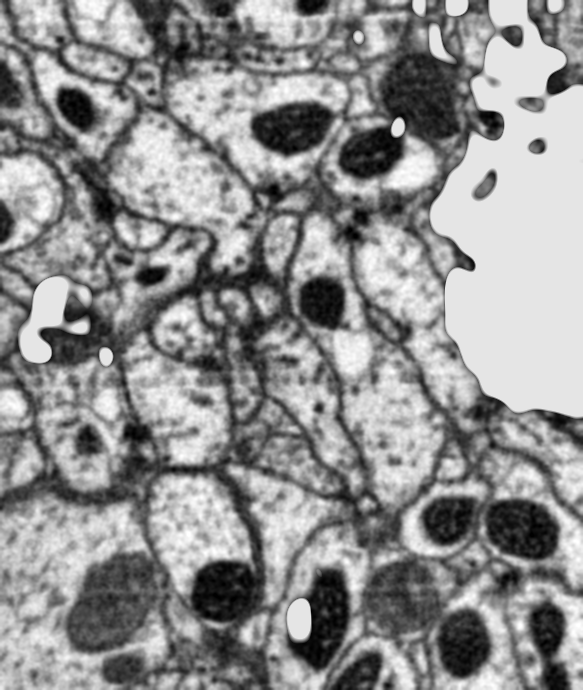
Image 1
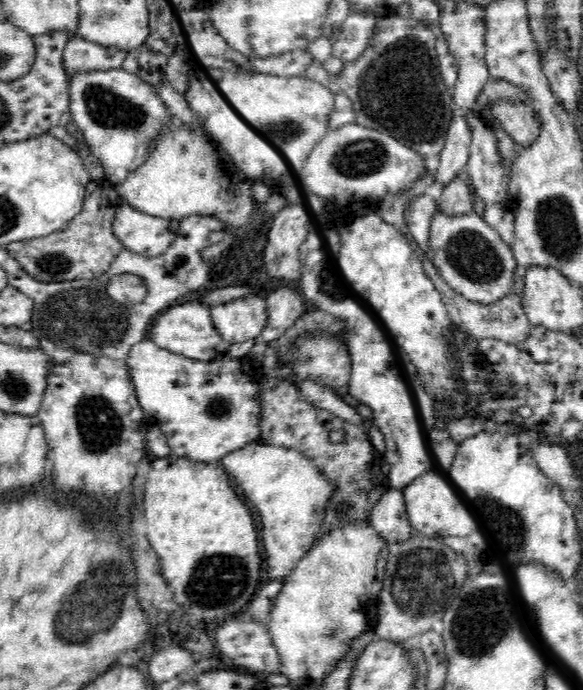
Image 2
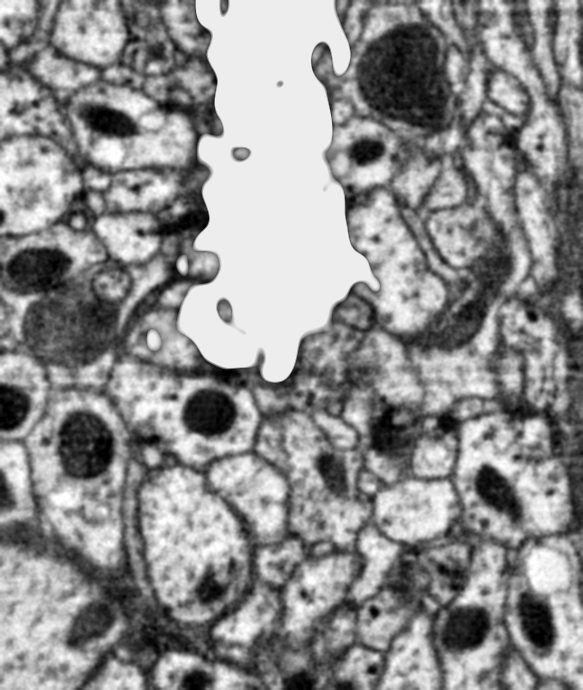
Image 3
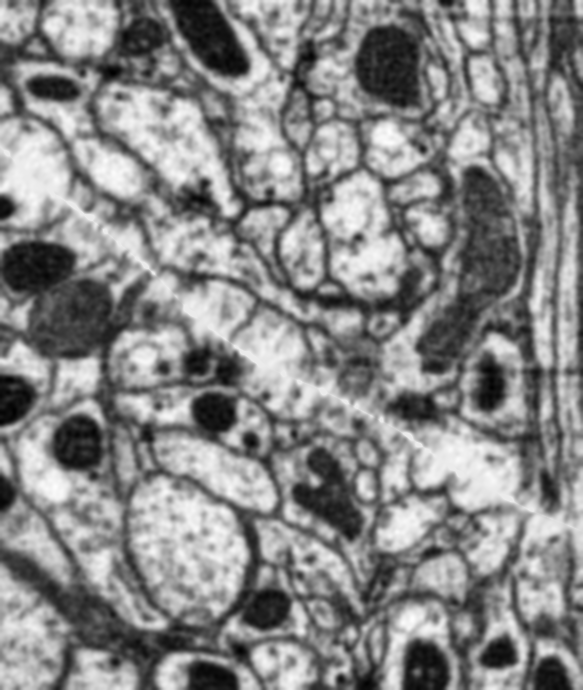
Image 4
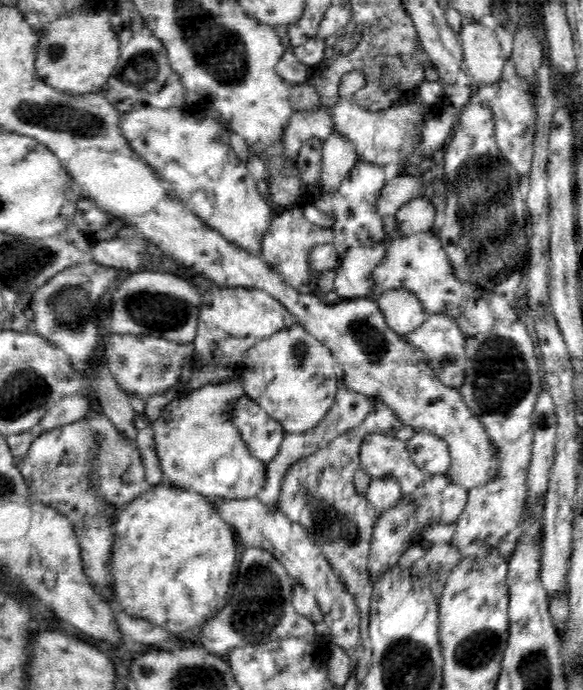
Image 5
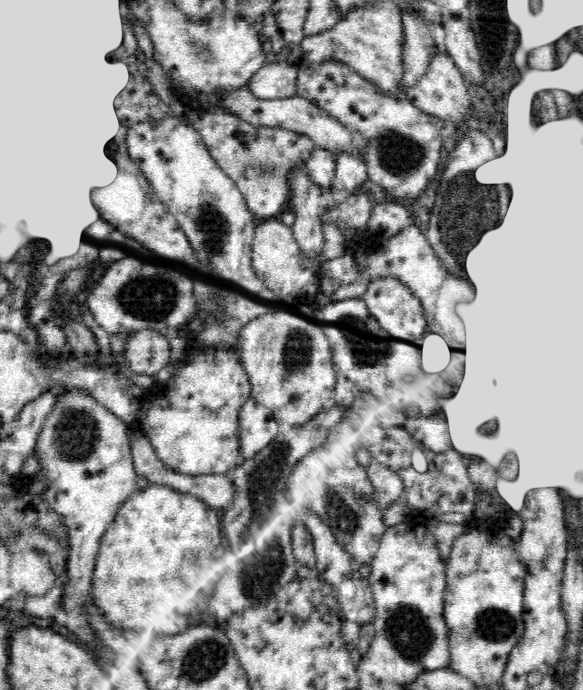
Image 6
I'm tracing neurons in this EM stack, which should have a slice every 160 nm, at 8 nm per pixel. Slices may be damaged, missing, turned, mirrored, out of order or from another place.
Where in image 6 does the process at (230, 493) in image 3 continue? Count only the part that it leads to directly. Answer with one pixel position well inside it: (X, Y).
(194, 422)

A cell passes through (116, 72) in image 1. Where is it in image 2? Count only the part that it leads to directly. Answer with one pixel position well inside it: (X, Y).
(80, 55)

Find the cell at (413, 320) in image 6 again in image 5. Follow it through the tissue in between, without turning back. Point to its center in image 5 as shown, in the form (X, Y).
(403, 313)

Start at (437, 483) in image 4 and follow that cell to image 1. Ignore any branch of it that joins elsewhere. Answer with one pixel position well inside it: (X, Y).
(454, 466)

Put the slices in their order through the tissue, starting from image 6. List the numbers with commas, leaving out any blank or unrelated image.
6, 5, 4, 3, 2, 1

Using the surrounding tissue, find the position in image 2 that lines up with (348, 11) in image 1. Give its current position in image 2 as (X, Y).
(340, 19)

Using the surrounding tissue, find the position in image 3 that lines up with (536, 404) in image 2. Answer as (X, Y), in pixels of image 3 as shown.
(545, 393)

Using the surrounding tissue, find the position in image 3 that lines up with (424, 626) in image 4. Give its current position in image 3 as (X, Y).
(423, 619)

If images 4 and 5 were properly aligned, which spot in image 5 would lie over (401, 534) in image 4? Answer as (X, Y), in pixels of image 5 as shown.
(395, 532)

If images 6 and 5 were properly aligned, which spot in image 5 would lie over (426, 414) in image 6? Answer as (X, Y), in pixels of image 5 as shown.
(424, 428)

